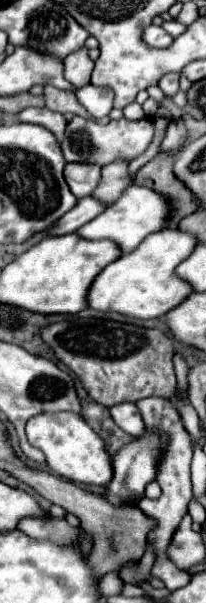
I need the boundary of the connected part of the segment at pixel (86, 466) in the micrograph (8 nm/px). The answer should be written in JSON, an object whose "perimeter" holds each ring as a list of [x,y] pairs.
{"perimeter":[[[56,412],[56,414],[38,414],[26,426],[28,442],[40,448],[46,454],[46,464],[58,476],[72,480],[76,484],[88,486],[106,486],[112,478],[112,456],[108,454],[104,440],[86,426],[80,414],[74,412]]]}

